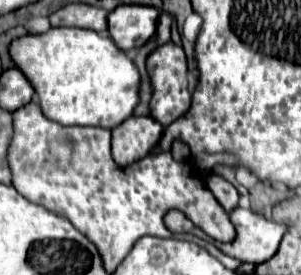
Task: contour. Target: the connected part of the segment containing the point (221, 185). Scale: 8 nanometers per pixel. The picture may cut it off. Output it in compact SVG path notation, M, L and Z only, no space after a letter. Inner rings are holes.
M209 175L207 177L207 187L211 189L211 193L215 195L215 199L223 205L225 211L231 211L237 207L237 201L239 201L239 193L237 189L223 177L219 175Z

